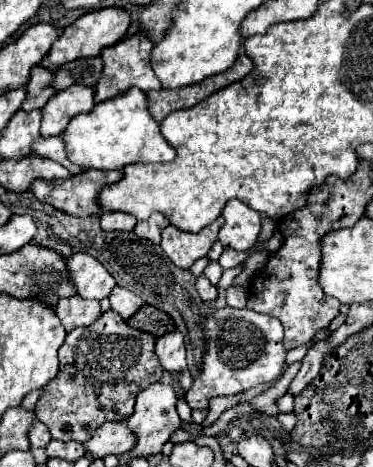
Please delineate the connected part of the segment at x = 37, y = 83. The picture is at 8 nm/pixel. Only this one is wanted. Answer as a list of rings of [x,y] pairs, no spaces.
[[[43,67],[31,69],[31,79],[25,85],[27,99],[23,101],[23,107],[21,107],[23,111],[41,109],[49,101],[49,97],[55,93],[51,87],[51,79],[53,79],[53,73],[49,69],[43,69]]]

